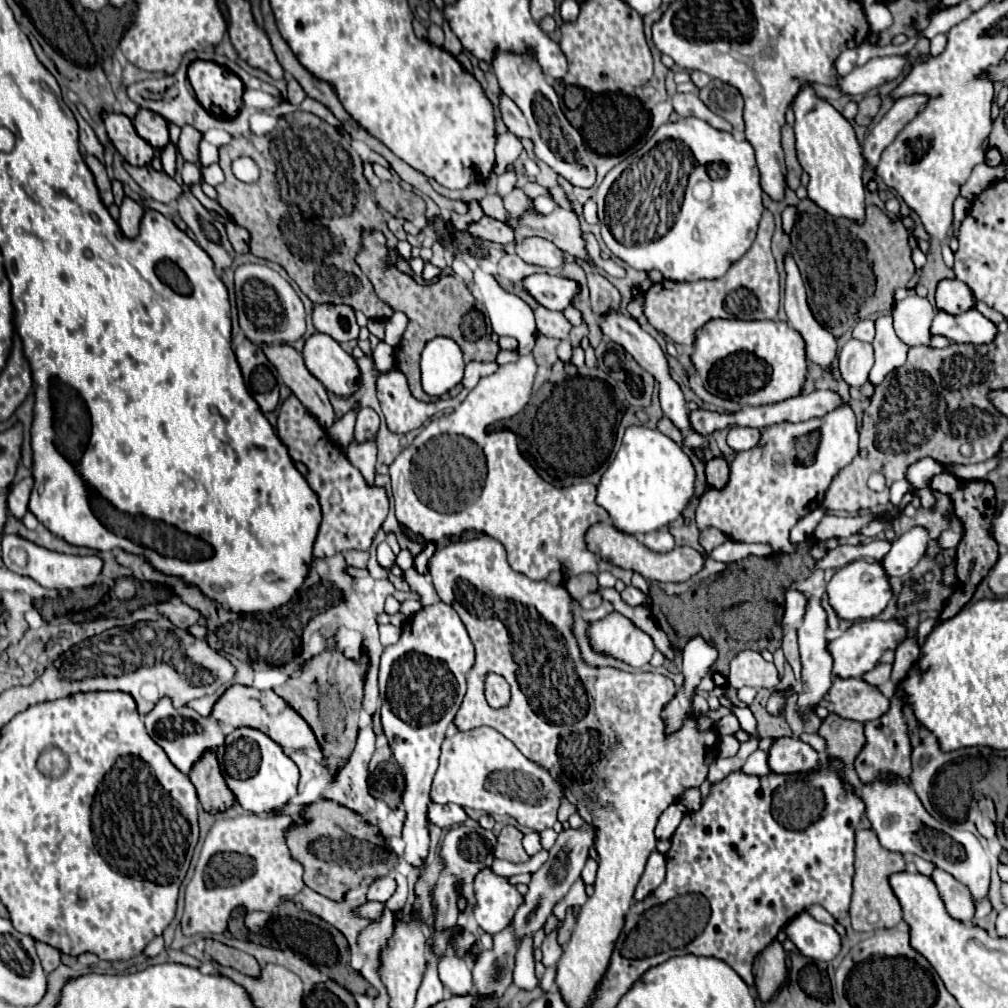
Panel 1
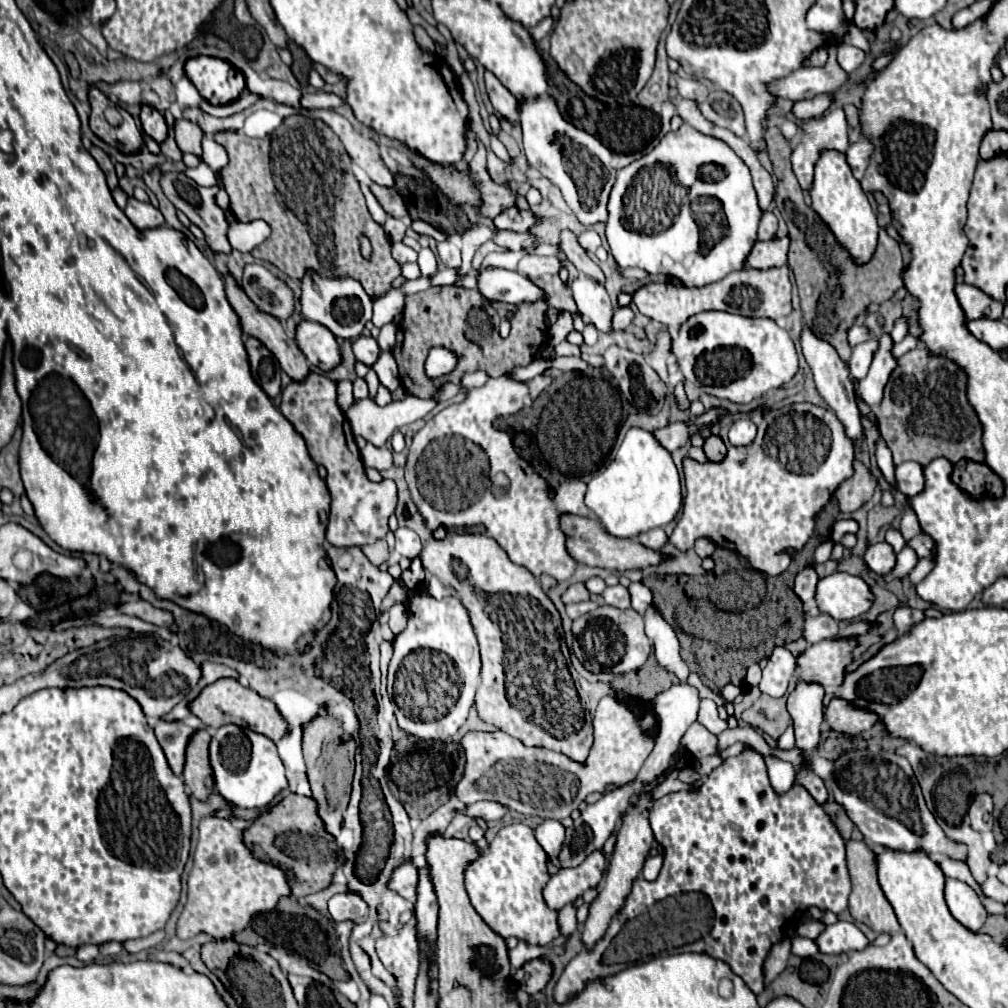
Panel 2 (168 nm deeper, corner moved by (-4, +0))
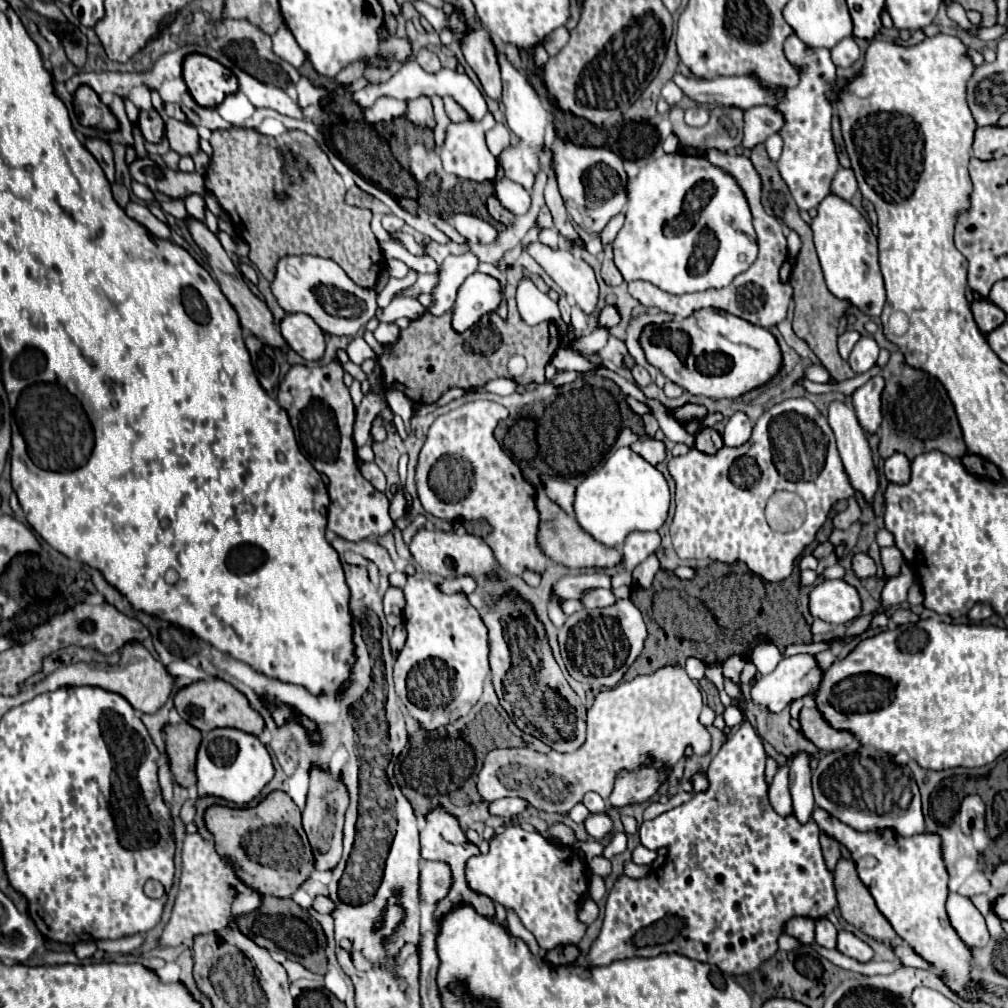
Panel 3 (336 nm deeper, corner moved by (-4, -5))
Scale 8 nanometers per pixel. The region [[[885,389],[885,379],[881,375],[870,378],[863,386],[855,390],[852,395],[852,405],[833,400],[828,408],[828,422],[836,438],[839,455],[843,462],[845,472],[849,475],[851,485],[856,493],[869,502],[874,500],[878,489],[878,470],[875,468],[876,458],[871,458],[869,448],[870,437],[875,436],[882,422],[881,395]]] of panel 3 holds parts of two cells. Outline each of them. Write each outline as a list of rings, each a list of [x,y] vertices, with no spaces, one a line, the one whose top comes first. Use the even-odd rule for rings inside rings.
[[[875,375],[852,395],[852,408],[855,410],[859,424],[869,437],[877,434],[882,422],[881,395],[884,389],[885,379],[881,375]]]
[[[833,400],[828,405],[828,422],[833,430],[836,438],[839,455],[843,462],[845,472],[849,475],[851,485],[855,488],[856,493],[869,502],[874,500],[874,494],[878,489],[878,470],[875,468],[876,458],[871,458],[871,448],[869,448],[870,440],[868,433],[865,433],[852,405],[848,406],[845,402]]]

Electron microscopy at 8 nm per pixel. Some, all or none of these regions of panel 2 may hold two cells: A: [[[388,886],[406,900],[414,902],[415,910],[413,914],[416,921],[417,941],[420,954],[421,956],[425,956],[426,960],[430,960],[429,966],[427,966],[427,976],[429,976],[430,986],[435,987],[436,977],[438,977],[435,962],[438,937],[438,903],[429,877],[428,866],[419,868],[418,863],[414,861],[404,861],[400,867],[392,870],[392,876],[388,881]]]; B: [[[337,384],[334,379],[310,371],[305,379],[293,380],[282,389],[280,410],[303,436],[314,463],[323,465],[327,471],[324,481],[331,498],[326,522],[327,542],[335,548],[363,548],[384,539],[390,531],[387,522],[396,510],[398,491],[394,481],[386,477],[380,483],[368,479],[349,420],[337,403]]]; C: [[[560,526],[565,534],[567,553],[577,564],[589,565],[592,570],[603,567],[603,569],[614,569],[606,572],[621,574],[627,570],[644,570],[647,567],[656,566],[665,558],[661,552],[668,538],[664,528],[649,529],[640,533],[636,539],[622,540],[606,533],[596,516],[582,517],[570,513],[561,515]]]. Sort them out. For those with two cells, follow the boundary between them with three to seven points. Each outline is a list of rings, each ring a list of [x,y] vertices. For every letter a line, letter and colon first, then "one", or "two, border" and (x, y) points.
A: two, border (418, 867), (417, 885), (414, 902)
B: one
C: two, border (635, 540), (638, 540), (648, 548), (660, 551)

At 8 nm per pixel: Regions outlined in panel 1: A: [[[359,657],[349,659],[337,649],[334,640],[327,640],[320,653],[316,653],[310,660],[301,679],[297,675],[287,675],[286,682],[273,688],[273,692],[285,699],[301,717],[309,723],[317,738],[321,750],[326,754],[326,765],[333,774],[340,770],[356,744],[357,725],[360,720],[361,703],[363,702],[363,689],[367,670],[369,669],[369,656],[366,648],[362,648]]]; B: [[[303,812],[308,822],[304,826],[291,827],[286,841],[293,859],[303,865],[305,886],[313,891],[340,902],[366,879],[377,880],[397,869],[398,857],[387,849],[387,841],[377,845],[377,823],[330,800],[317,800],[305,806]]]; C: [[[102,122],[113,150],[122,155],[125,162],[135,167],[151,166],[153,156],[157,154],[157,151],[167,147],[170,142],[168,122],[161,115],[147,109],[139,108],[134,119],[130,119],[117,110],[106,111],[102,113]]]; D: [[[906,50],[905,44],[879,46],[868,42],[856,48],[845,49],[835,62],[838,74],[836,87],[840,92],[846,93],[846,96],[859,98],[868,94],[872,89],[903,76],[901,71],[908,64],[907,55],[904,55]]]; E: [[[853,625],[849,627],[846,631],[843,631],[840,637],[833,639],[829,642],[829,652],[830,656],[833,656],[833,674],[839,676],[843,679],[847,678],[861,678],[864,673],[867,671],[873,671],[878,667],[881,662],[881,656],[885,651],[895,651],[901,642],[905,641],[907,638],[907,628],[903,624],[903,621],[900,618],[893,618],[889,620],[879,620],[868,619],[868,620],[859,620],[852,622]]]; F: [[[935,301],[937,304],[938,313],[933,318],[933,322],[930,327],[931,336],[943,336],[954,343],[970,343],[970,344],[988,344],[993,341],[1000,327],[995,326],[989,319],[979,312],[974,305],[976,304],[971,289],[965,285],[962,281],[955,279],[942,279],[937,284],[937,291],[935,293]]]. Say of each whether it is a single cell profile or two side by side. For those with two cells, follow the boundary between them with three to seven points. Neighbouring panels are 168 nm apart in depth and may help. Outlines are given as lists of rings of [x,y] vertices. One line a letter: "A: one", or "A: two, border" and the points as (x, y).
A: one
B: one
C: two, border (132, 119), (132, 125), (136, 132), (156, 151)
D: two, border (903, 54), (895, 53), (871, 57), (844, 76), (838, 76)
E: one
F: two, border (973, 307), (957, 314), (939, 310)

